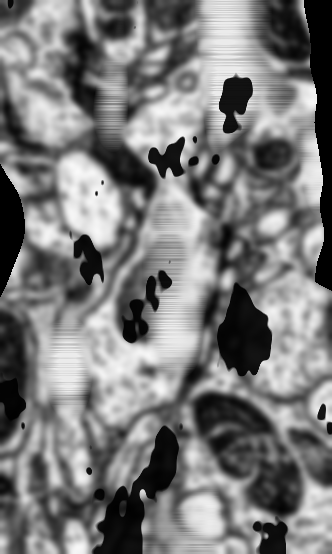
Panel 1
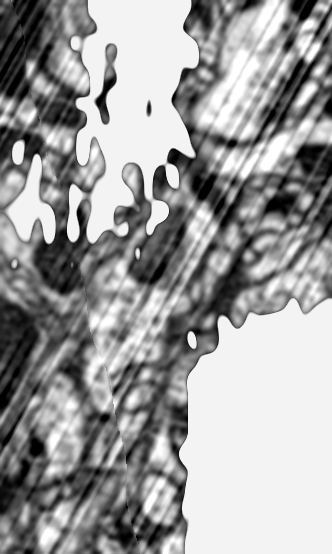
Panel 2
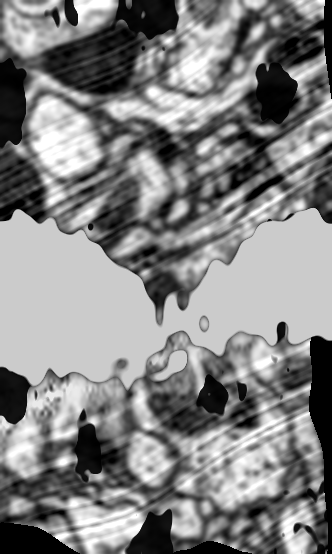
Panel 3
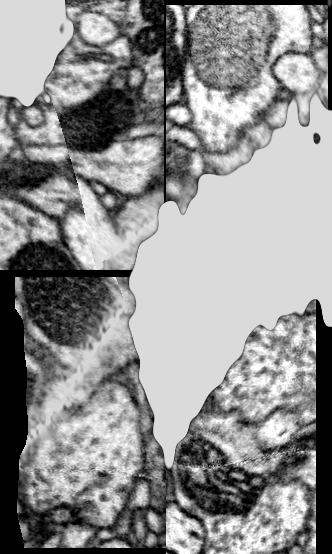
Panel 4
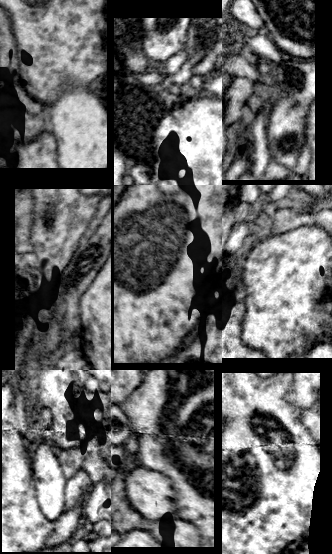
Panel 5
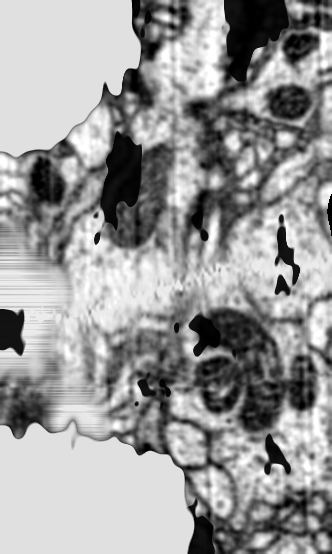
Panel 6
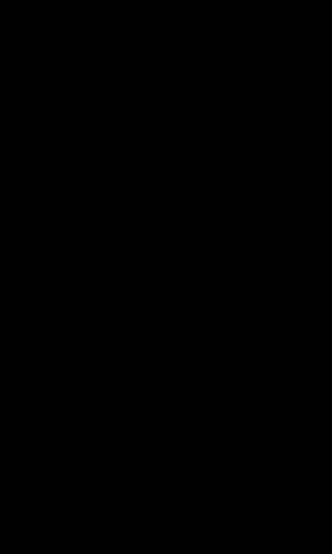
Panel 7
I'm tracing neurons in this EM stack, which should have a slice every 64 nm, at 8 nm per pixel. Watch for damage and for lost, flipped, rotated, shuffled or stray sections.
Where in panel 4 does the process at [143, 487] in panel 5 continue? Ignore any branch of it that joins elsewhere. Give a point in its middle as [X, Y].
[179, 533]

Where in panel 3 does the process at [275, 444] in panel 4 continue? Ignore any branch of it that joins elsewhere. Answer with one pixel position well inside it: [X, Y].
[265, 359]

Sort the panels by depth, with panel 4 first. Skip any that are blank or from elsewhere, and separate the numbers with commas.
4, 3, 2, 6, 1, 5

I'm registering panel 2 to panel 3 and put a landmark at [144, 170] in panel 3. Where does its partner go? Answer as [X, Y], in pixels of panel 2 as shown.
[182, 214]

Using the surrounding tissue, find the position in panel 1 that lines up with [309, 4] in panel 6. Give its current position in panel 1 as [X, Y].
[291, 53]

